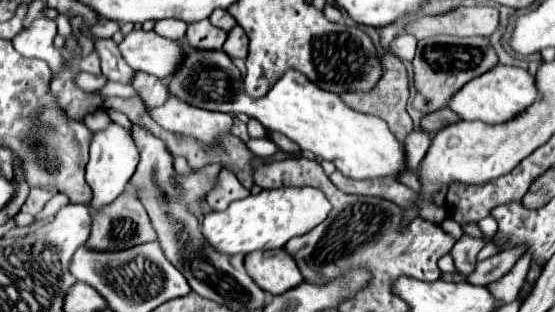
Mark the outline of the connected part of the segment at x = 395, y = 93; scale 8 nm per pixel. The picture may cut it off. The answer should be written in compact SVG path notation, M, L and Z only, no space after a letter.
M383 54L381 58L383 62L383 76L377 84L377 88L369 94L359 94L359 92L347 92L347 94L341 94L343 102L347 102L349 108L357 110L357 112L363 112L363 114L373 114L373 116L379 116L381 120L385 120L389 124L389 130L393 132L393 136L399 140L399 142L405 142L405 138L413 132L413 120L411 116L407 114L407 100L409 100L409 76L407 76L407 68L405 64L393 56L393 54Z

